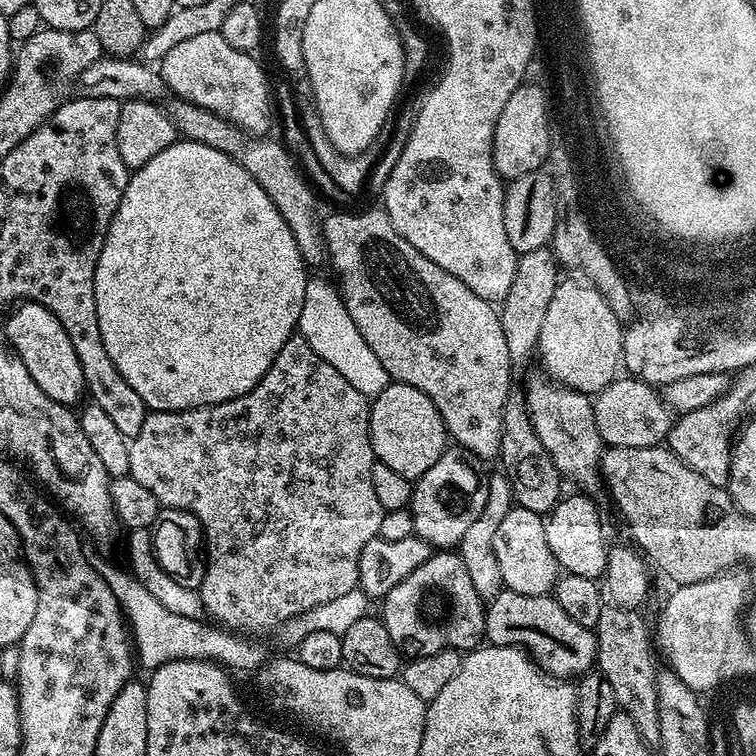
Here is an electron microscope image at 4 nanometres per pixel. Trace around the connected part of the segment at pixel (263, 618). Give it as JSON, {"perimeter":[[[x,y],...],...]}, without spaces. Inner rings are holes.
{"perimeter":[[[293,334],[278,350],[278,358],[262,374],[262,378],[246,394],[233,400],[207,404],[204,408],[191,408],[177,412],[149,411],[146,422],[142,422],[142,430],[131,437],[128,449],[130,450],[130,470],[128,475],[146,486],[154,498],[164,508],[186,510],[198,518],[204,531],[204,546],[206,549],[206,563],[204,577],[199,586],[200,601],[204,603],[205,613],[213,621],[219,622],[225,629],[235,630],[240,634],[254,634],[250,632],[272,632],[283,629],[289,620],[306,614],[306,610],[314,610],[314,606],[322,606],[322,602],[331,602],[334,598],[342,598],[342,594],[357,591],[360,575],[358,564],[360,555],[366,542],[377,539],[380,535],[384,507],[378,502],[374,494],[374,482],[370,482],[370,470],[374,463],[372,455],[372,440],[368,436],[369,397],[363,396],[326,358],[318,358],[310,342],[299,334]]]}

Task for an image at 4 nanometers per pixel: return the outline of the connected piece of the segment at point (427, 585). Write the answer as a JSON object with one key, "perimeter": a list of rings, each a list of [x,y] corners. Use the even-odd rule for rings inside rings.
{"perimeter":[[[440,550],[432,555],[410,578],[402,578],[390,594],[383,597],[382,619],[394,646],[405,657],[429,656],[447,648],[467,654],[485,639],[486,602],[474,590],[466,562],[455,551]]]}

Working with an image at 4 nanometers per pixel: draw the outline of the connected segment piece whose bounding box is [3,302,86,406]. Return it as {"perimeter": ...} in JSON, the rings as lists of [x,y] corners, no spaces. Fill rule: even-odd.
{"perimeter":[[[31,302],[15,305],[7,316],[3,335],[18,358],[22,358],[26,370],[30,370],[30,378],[34,378],[34,382],[38,382],[38,386],[42,386],[42,390],[46,390],[46,394],[54,398],[54,402],[79,405],[80,395],[83,397],[86,392],[82,362],[78,362],[78,354],[74,354],[74,346],[70,343],[66,330],[62,330],[62,322],[58,322],[58,318],[54,318],[54,314],[46,310],[46,306]]]}

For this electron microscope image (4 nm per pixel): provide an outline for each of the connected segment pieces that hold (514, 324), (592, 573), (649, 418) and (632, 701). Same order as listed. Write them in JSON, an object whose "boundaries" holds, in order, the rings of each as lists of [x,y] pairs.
{"boundaries":[[[[551,247],[530,250],[519,253],[514,270],[514,283],[502,302],[499,309],[500,321],[502,322],[502,334],[506,334],[506,350],[510,350],[510,362],[513,369],[520,370],[528,364],[528,355],[535,353],[540,346],[542,334],[542,321],[546,318],[546,310],[550,306],[550,298],[554,298],[554,290],[558,283],[558,265]]],[[[565,495],[551,512],[547,513],[546,542],[550,542],[550,550],[554,553],[557,565],[564,572],[582,574],[582,578],[599,581],[607,570],[607,556],[609,545],[604,545],[604,528],[600,525],[600,512],[591,495]]],[[[617,378],[594,396],[594,422],[610,448],[654,448],[665,443],[674,413],[653,385],[639,378]]],[[[605,607],[602,618],[598,618],[596,633],[596,664],[599,675],[610,682],[614,690],[616,707],[625,712],[638,726],[638,734],[649,746],[659,745],[660,719],[658,718],[658,698],[656,697],[657,661],[654,659],[654,640],[650,628],[644,625],[639,611],[630,608]]]]}

